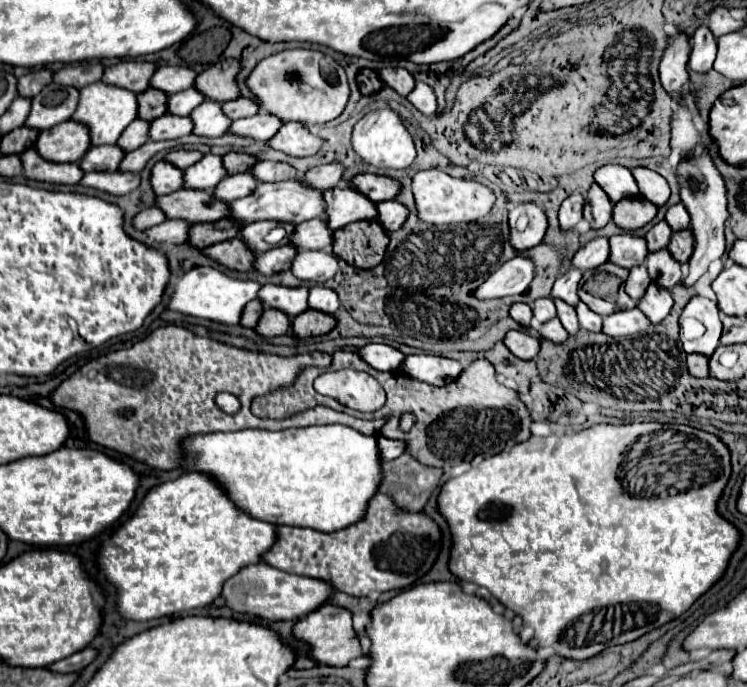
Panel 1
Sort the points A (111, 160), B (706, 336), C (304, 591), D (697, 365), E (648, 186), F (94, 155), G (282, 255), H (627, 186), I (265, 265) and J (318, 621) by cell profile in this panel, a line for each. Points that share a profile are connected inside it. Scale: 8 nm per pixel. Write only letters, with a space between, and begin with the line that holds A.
A F
B
C
D
E
G I
H
J

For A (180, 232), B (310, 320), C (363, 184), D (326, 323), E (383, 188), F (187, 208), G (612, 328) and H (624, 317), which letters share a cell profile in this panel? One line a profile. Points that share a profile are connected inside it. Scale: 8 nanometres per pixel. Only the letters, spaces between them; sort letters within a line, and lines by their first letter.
A
B D
C E
F
G H

